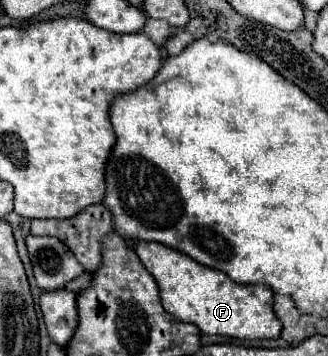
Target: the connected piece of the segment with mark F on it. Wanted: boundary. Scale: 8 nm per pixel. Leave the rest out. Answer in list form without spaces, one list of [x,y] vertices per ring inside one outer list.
[[[152,241],[136,243],[142,265],[160,287],[164,309],[178,321],[196,325],[206,335],[226,335],[240,339],[276,339],[282,323],[272,309],[272,289],[266,285],[238,285],[226,273],[196,263],[194,259]]]

